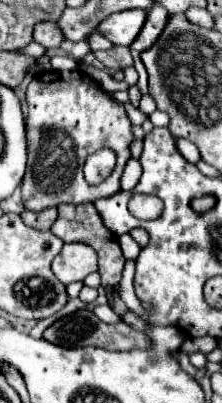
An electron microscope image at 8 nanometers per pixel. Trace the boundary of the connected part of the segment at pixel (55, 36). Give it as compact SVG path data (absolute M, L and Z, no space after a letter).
M40 22L36 28L34 28L34 40L38 44L42 44L46 50L56 50L64 36L62 32L58 30L58 26L54 22Z

